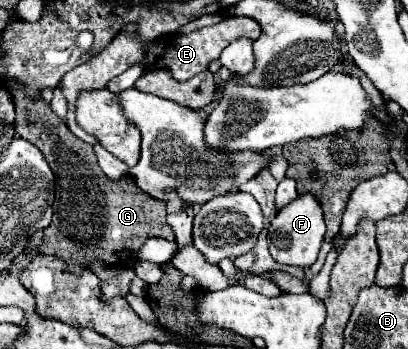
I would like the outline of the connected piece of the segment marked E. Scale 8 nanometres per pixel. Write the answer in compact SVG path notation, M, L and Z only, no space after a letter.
M228 16L225 17L225 20L221 20L219 24L215 24L215 26L199 28L199 30L193 30L189 34L165 34L157 42L145 42L145 40L139 40L137 26L127 24L125 28L121 28L121 32L111 40L111 44L101 54L93 56L89 62L73 68L71 72L67 72L63 76L61 84L63 84L63 94L67 98L67 118L65 118L67 128L77 138L85 140L87 144L99 144L83 128L79 128L79 124L75 120L75 100L79 98L79 92L107 88L109 80L113 80L115 76L119 76L121 72L125 72L127 68L131 68L135 64L141 64L145 68L145 72L167 68L173 74L175 80L185 82L185 80L197 76L199 72L209 70L209 64L213 60L219 60L219 54L223 52L223 48L227 48L227 44L231 44L231 40L237 40L237 38L257 40L259 34L261 34L261 26L255 20L251 20L249 17Z

